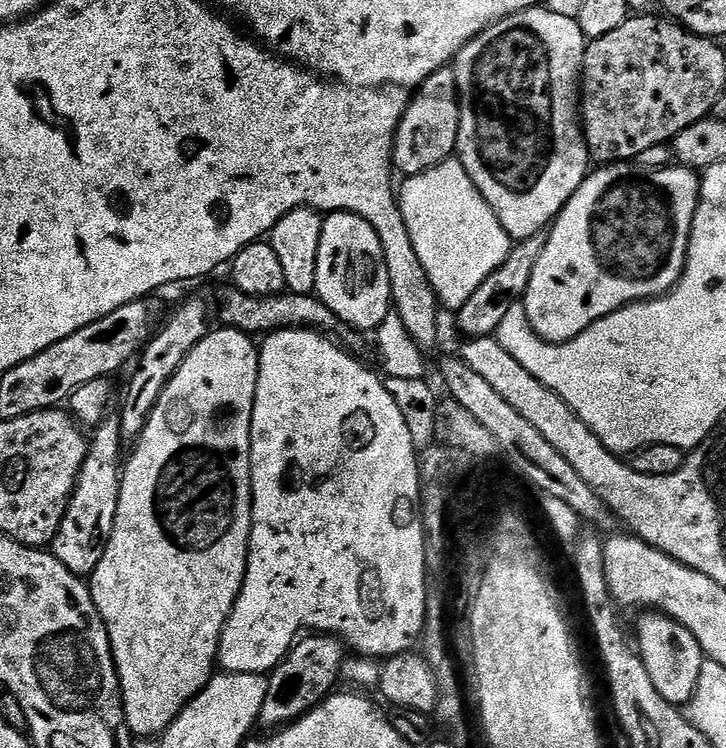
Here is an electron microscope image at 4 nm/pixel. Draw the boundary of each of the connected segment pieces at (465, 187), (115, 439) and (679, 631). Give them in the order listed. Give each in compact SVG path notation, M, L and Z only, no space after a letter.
M459 158L444 160L422 174L407 177L403 183L398 188L398 203L406 230L410 230L410 238L416 242L414 251L422 266L426 266L441 305L458 310L506 262L514 241Z
M105 418L91 433L88 441L88 453L82 462L82 470L76 479L70 502L66 506L66 514L58 526L58 534L52 539L50 551L66 570L81 578L91 577L93 570L102 562L102 554L106 554L106 546L110 542L110 534L114 530L114 518L118 514L120 501L120 482L122 479L122 456L120 451L125 451L126 445L120 433L120 422L116 418Z
M644 610L639 616L634 644L646 666L646 674L650 674L650 682L654 682L654 690L658 690L666 702L687 706L692 701L694 690L698 690L698 678L706 659L702 646L698 646L698 638L694 638L682 622L670 618L665 612Z

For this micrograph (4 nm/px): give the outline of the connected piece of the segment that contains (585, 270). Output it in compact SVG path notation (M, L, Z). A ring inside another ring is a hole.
M625 162L623 164L606 164L589 171L582 182L582 186L578 186L576 193L567 200L564 209L560 211L560 215L551 225L550 231L547 233L546 246L534 266L534 274L530 274L530 286L524 295L522 307L526 310L532 329L541 338L552 344L565 344L568 340L578 338L578 334L582 334L582 330L586 330L594 322L601 320L603 316L614 314L618 309L625 308L628 304L634 304L638 300L651 300L671 292L679 282L680 275L684 272L684 267L688 261L690 230L694 222L696 207L700 201L700 181L701 177L693 169L683 166L655 168L645 172L635 163Z

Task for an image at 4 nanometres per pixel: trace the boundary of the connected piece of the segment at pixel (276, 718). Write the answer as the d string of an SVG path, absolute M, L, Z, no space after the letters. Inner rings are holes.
M308 634L297 639L284 655L283 662L273 668L268 676L266 702L262 702L259 723L265 724L268 730L276 730L285 724L293 724L317 708L322 701L333 695L337 687L335 684L341 683L345 659L345 645L335 636Z

